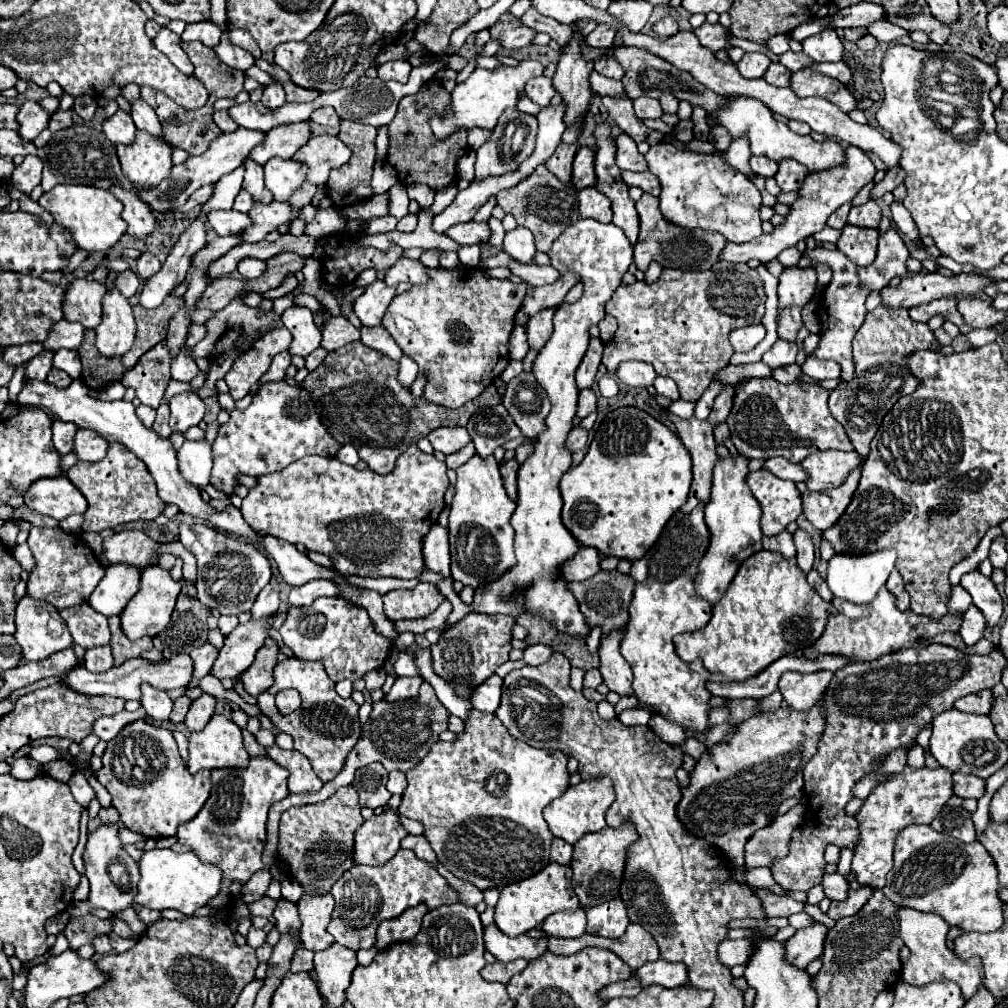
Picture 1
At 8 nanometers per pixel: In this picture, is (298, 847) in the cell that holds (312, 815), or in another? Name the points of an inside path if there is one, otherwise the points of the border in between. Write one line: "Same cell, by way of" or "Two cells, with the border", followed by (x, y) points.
Same cell, by way of (310, 836)

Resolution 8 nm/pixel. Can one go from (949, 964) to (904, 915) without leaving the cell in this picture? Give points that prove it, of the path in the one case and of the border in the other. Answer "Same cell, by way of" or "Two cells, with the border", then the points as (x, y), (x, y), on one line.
Same cell, by way of (949, 958)

